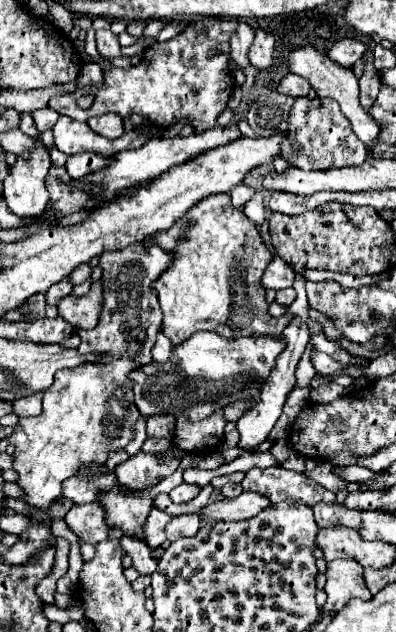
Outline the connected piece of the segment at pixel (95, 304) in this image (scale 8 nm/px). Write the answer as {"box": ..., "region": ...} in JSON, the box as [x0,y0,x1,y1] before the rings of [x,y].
{"box":[58,282,102,330],"region":[[[94,282],[90,292],[84,296],[66,296],[58,302],[58,314],[70,322],[74,328],[92,330],[98,324],[100,308],[102,308],[102,282]]]}

